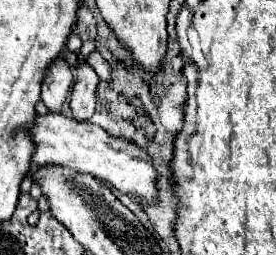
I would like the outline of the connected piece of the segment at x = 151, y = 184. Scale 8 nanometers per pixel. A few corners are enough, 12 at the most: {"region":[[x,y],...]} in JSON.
{"region":[[35,115],[35,165],[65,165],[143,201],[151,157],[99,125]]}

